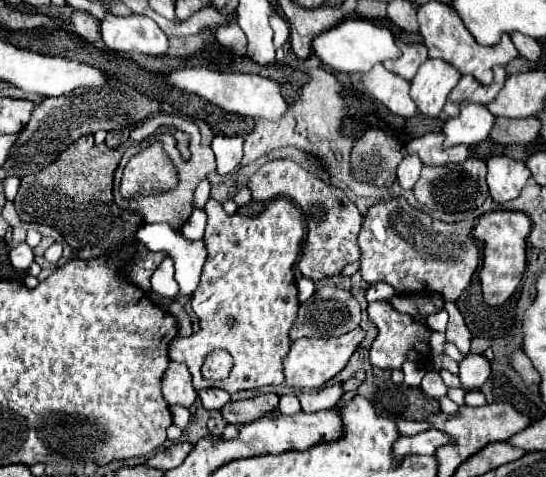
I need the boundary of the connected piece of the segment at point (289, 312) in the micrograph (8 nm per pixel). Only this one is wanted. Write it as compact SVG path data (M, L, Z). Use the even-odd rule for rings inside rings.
M209 199L205 205L205 213L207 213L207 225L203 239L207 243L209 253L201 273L199 287L195 289L191 301L191 307L201 323L201 331L193 333L191 337L175 338L169 347L169 355L173 361L187 365L193 379L193 387L197 391L205 387L219 387L229 393L235 393L243 389L257 389L263 385L281 385L283 357L287 355L291 345L289 327L297 317L297 307L299 307L293 263L299 257L299 245L305 235L305 223L301 211L287 199L275 199L267 207L267 211L257 217L243 217L239 213L227 215L219 201ZM215 349L225 349L235 359L231 375L223 381L207 381L201 377L201 365L205 357Z

